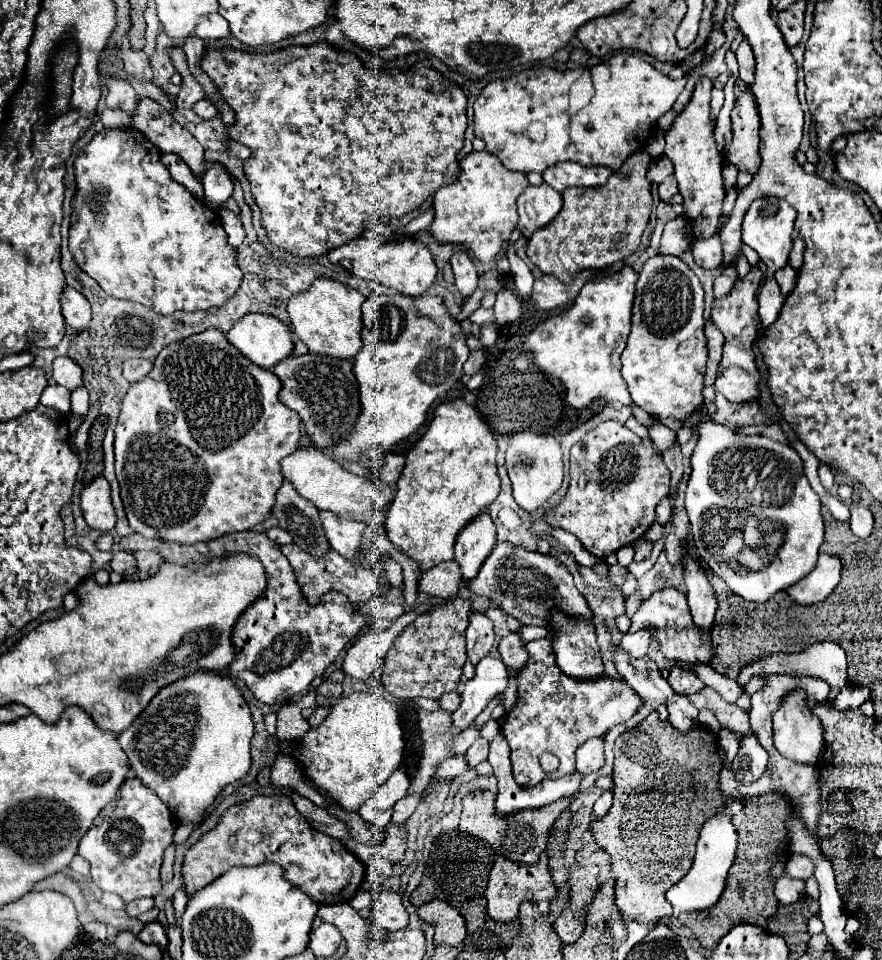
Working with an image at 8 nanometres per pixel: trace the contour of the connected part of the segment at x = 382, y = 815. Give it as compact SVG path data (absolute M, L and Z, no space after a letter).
M396 770L386 780L386 784L380 786L378 792L370 800L366 800L366 804L362 804L360 808L362 818L366 818L376 828L384 828L390 822L394 804L406 796L408 784L410 784L408 776L402 770Z

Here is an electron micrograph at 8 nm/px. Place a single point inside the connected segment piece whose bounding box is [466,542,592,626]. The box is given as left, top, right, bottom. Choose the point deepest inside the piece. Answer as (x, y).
(526, 584)

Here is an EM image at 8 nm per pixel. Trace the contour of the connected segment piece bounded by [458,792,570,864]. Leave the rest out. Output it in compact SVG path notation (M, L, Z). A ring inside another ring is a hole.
M472 792L464 800L464 810L460 816L460 830L468 836L472 836L472 842L478 838L482 842L488 842L500 856L510 858L514 862L534 864L538 860L538 854L546 850L548 842L548 828L554 824L554 820L560 816L560 812L570 804L570 798L556 800L550 806L534 808L534 810L522 810L512 816L500 818L494 814L494 794L492 792Z

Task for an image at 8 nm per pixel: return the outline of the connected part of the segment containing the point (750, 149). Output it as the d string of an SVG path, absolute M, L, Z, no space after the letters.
M750 86L746 88L744 94L740 94L740 98L736 98L734 108L730 112L730 120L734 134L730 146L730 162L738 166L738 170L754 174L760 164L760 152L758 152L760 120L758 120L758 104L754 100Z

